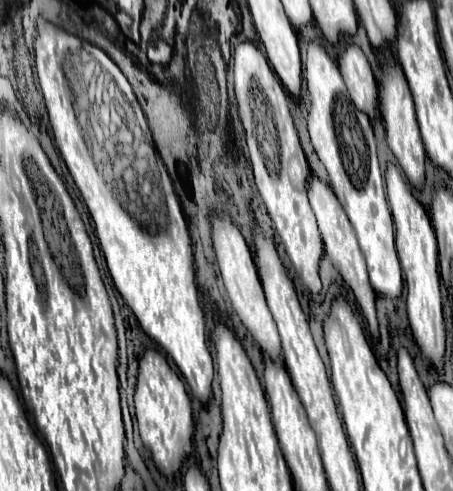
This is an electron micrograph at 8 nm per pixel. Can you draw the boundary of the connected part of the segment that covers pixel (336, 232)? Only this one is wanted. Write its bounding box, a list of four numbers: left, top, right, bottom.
[308,177,378,341]

